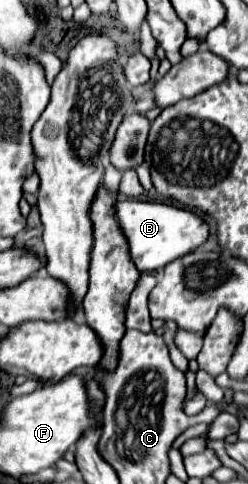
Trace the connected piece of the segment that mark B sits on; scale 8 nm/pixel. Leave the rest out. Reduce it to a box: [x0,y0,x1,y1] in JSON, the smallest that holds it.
[113,199,207,271]

